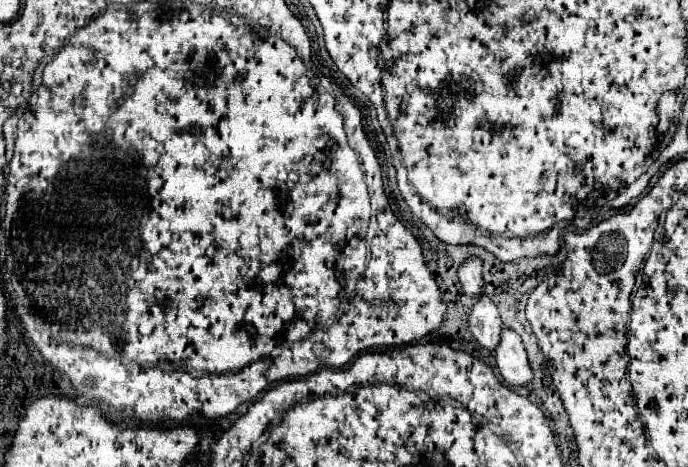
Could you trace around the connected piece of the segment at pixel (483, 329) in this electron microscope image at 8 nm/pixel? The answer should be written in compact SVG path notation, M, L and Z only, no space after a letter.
M480 297L480 301L476 301L476 305L472 307L470 313L470 333L474 335L474 339L488 351L496 351L498 343L500 343L500 331L502 331L502 321L500 321L500 313L498 307L490 301L490 297Z

